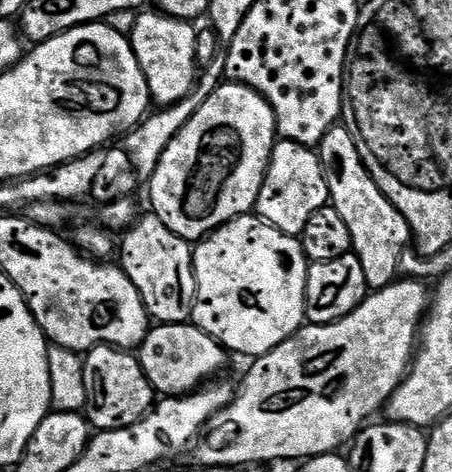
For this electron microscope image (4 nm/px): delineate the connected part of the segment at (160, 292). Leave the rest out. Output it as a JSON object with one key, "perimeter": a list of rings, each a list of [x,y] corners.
{"perimeter":[[[154,216],[140,217],[135,225],[122,235],[122,238],[123,271],[127,273],[129,280],[133,280],[137,292],[141,292],[141,300],[152,319],[159,324],[190,323],[197,296],[192,243],[169,232],[169,228],[165,228],[165,224],[161,224],[161,220]]]}

